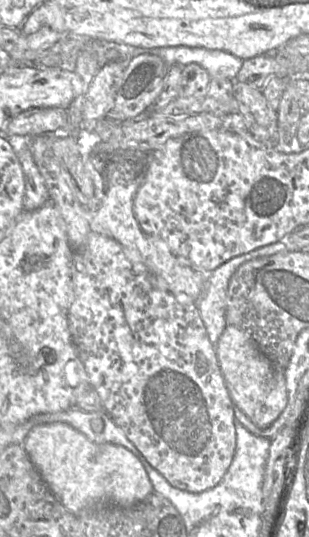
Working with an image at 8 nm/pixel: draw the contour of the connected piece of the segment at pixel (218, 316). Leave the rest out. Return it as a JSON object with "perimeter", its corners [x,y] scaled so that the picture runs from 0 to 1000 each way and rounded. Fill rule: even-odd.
{"perimeter":[[[909,449],[880,453],[731,486],[683,508],[667,510],[657,544],[634,568],[680,637],[696,644],[735,607],[731,561],[748,514],[786,490],[935,467]]]}

